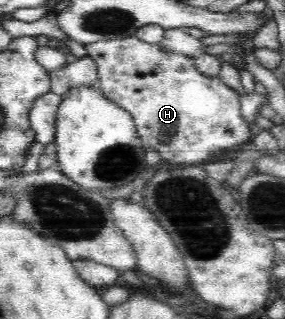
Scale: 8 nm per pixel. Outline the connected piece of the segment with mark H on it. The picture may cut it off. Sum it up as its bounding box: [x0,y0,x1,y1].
[85,36,253,168]

